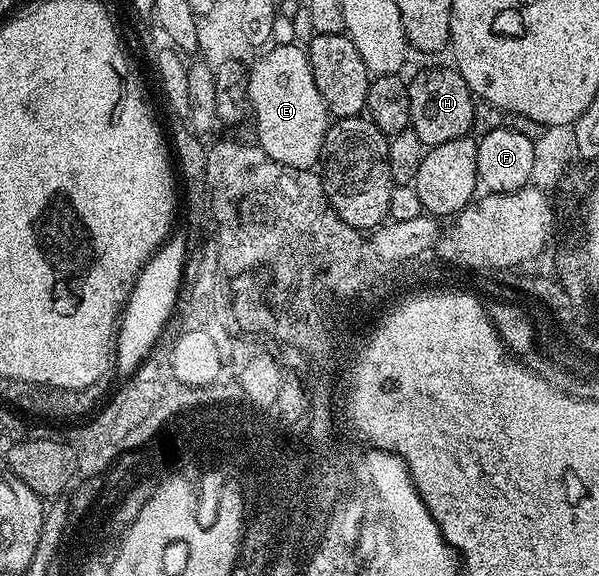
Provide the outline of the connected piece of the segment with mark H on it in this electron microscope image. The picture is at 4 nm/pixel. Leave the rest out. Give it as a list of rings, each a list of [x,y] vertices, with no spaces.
[[[455,68],[424,69],[413,81],[407,82],[410,95],[411,129],[426,147],[450,143],[450,139],[467,137],[472,133],[472,120],[477,102],[466,79]]]

